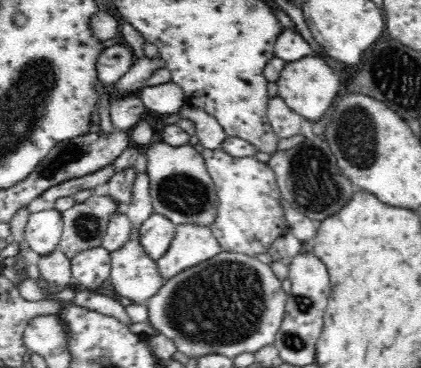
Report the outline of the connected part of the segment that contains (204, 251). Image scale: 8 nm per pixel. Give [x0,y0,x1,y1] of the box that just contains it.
[156,223,219,280]

